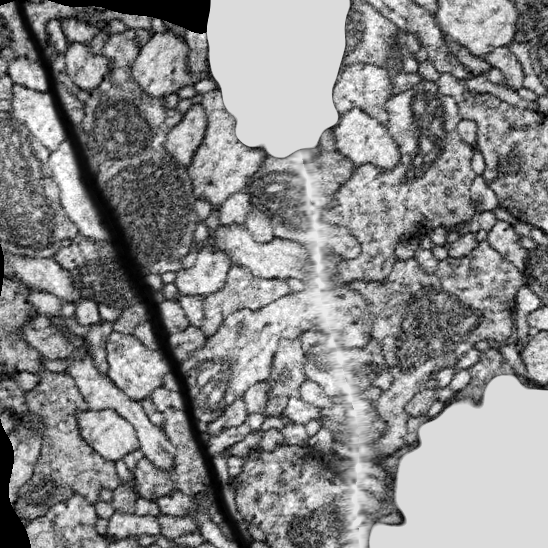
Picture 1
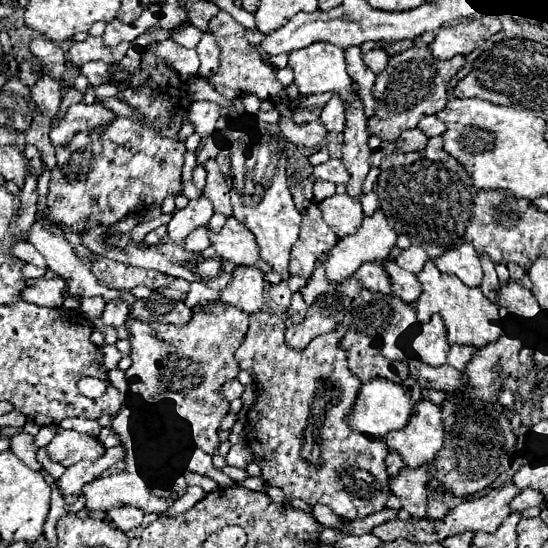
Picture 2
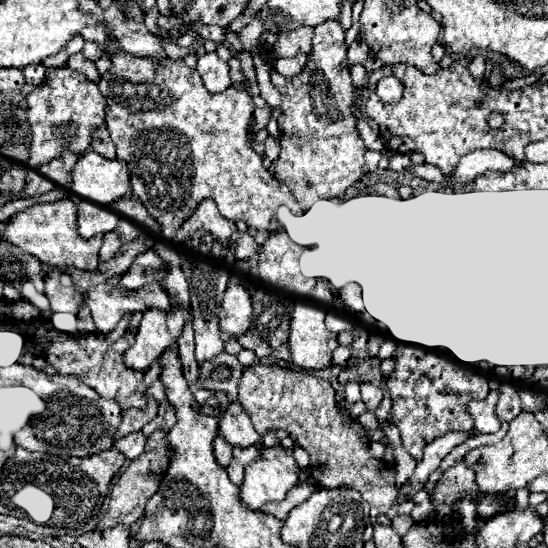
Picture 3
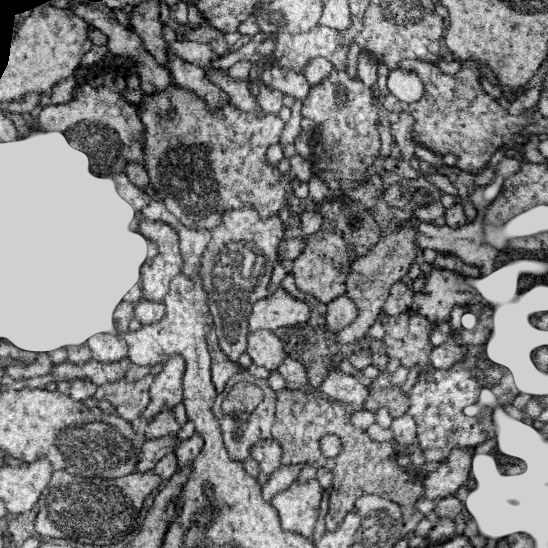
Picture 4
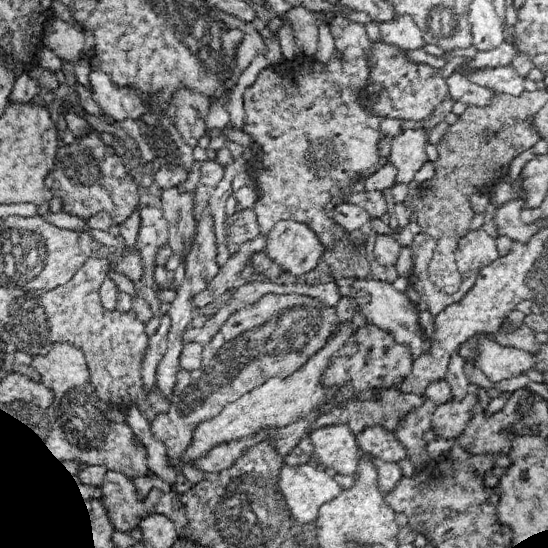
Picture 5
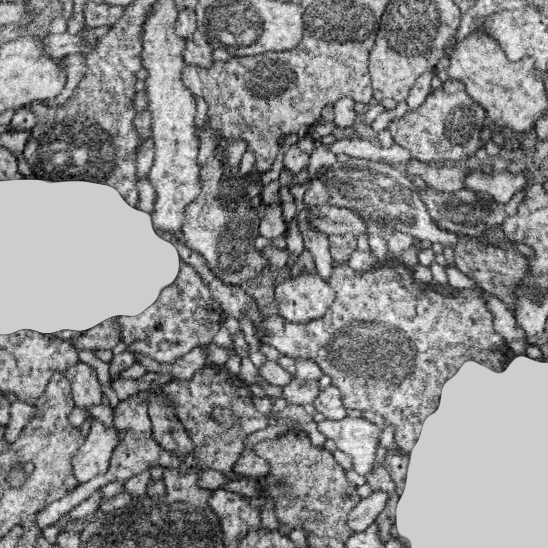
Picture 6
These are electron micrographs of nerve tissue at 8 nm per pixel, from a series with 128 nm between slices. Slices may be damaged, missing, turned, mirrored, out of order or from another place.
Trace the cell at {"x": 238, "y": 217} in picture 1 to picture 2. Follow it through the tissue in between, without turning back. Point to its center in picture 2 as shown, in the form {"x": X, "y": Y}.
{"x": 407, "y": 286}

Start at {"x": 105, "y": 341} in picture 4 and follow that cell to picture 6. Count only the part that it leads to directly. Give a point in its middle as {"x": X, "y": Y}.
{"x": 86, "y": 391}

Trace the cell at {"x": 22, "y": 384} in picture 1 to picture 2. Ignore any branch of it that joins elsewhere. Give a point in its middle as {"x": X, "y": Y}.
{"x": 354, "y": 20}

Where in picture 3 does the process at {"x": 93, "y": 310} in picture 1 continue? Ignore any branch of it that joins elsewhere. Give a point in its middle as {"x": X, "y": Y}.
{"x": 223, "y": 451}

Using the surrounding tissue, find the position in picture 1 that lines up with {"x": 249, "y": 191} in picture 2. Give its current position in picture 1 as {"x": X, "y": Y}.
{"x": 234, "y": 369}

